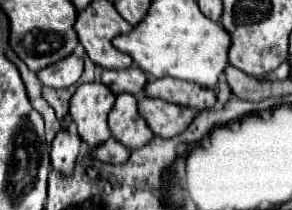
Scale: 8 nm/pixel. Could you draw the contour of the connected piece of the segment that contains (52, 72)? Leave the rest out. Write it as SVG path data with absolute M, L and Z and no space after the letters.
M68 56L66 60L60 60L44 70L38 72L38 78L44 86L50 86L50 88L68 88L72 84L76 84L82 76L82 68L84 68L84 62L80 56Z

